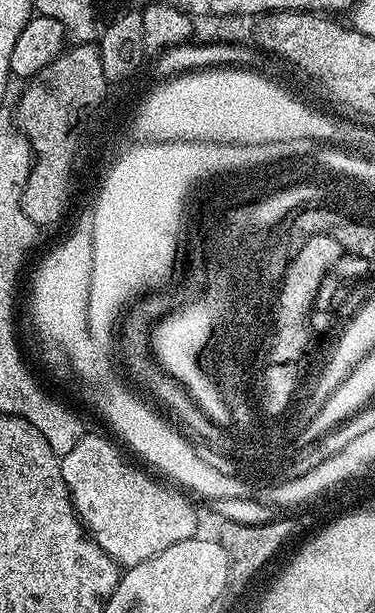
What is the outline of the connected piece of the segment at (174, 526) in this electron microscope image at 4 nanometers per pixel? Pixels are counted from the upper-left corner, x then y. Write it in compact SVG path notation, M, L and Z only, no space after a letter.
M83 435L72 451L61 458L64 483L70 492L78 520L82 522L87 534L119 566L139 565L144 559L172 547L172 543L187 541L199 532L198 517L194 509L181 497L181 492L173 493L162 485L157 485L150 477L145 477L138 469L133 469L118 454L118 449L106 437Z

